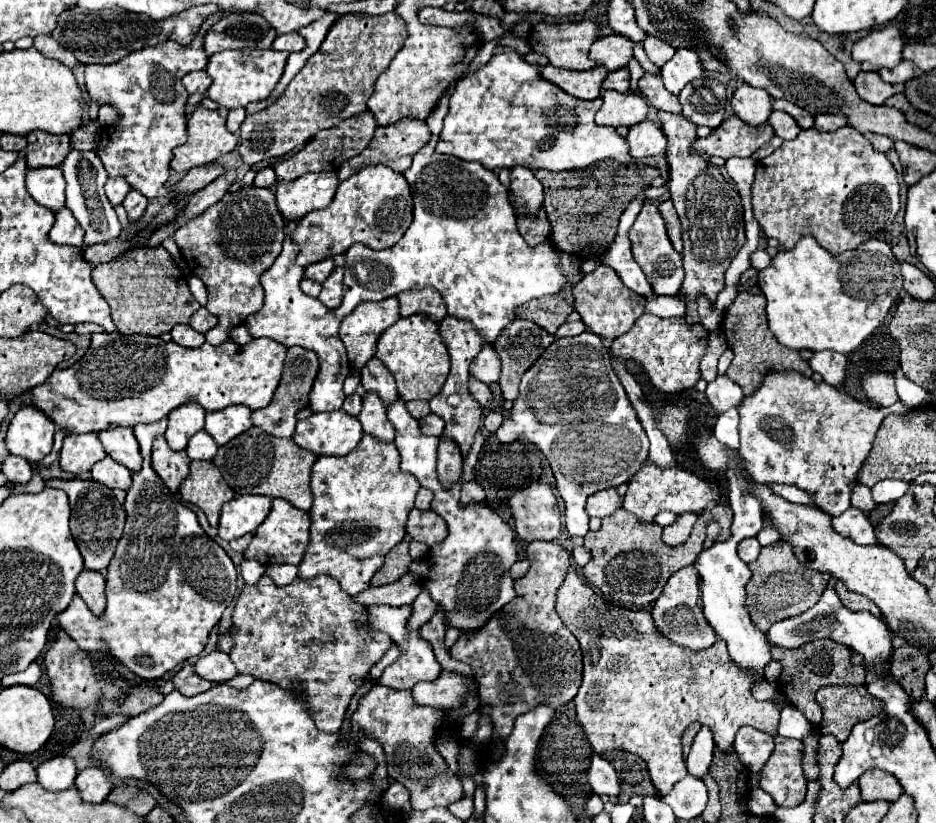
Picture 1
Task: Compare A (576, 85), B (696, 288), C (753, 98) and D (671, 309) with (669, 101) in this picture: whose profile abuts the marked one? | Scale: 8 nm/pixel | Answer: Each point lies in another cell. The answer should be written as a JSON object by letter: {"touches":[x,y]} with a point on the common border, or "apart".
{"A":"apart","B":{"touches":[669,112]},"C":"apart","D":"apart"}

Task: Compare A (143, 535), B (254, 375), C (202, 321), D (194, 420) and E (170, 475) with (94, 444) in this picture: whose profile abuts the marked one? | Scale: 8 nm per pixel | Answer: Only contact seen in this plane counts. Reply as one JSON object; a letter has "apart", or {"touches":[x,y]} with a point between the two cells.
{"A":"apart","B":{"touches":[82,433]},"C":"apart","D":"apart","E":"apart"}

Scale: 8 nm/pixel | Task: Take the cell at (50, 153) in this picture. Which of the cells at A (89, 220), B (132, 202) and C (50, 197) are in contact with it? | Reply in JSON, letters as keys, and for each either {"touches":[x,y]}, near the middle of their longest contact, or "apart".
{"A":{"touches":[65,158]},"B":"apart","C":{"touches":[44,166]}}

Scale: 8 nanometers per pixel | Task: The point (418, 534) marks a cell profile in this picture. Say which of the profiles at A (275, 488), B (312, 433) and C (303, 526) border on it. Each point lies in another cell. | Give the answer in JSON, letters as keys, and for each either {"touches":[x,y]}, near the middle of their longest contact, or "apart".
{"A":"apart","B":"apart","C":"apart"}

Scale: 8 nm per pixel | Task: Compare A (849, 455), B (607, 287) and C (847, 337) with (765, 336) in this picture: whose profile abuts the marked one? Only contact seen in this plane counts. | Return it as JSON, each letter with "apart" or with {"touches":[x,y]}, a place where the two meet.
{"A":{"touches":[778,370]},"B":"apart","C":{"touches":[771,330]}}

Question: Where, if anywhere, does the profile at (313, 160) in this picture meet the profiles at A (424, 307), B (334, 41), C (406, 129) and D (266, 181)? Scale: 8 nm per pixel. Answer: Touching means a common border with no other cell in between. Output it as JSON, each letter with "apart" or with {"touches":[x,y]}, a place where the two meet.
{"A":"apart","B":{"touches":[335,124]},"C":{"touches":[359,153]},"D":{"touches":[274,174]}}

